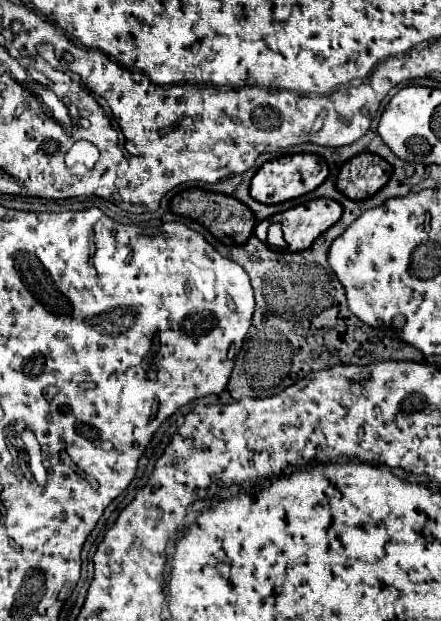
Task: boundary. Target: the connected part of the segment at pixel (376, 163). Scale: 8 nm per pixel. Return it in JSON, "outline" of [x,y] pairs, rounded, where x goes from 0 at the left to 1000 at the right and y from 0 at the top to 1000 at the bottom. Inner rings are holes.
{"outline":[[[814,246],[773,269],[764,282],[764,304],[805,324],[837,320],[878,298],[887,275],[887,266],[859,250]]]}

